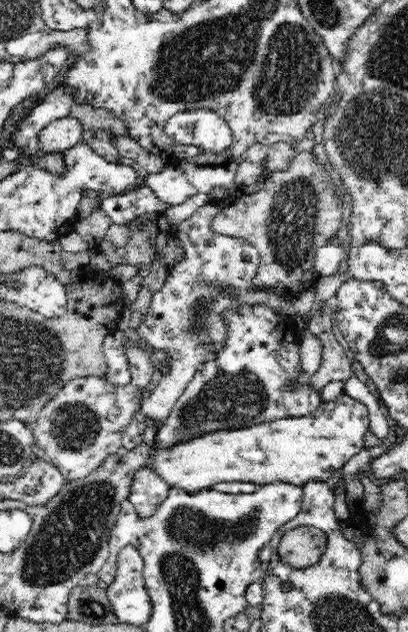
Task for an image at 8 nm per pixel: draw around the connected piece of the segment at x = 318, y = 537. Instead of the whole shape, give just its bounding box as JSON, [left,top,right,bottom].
[278,527,329,569]

